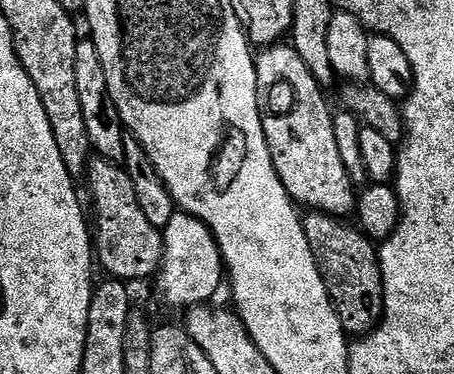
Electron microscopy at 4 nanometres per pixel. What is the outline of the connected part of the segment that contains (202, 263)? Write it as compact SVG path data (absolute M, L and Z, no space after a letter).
M177 211L163 230L163 264L155 277L160 297L169 306L185 311L208 304L224 281L223 257L211 229L195 216Z

